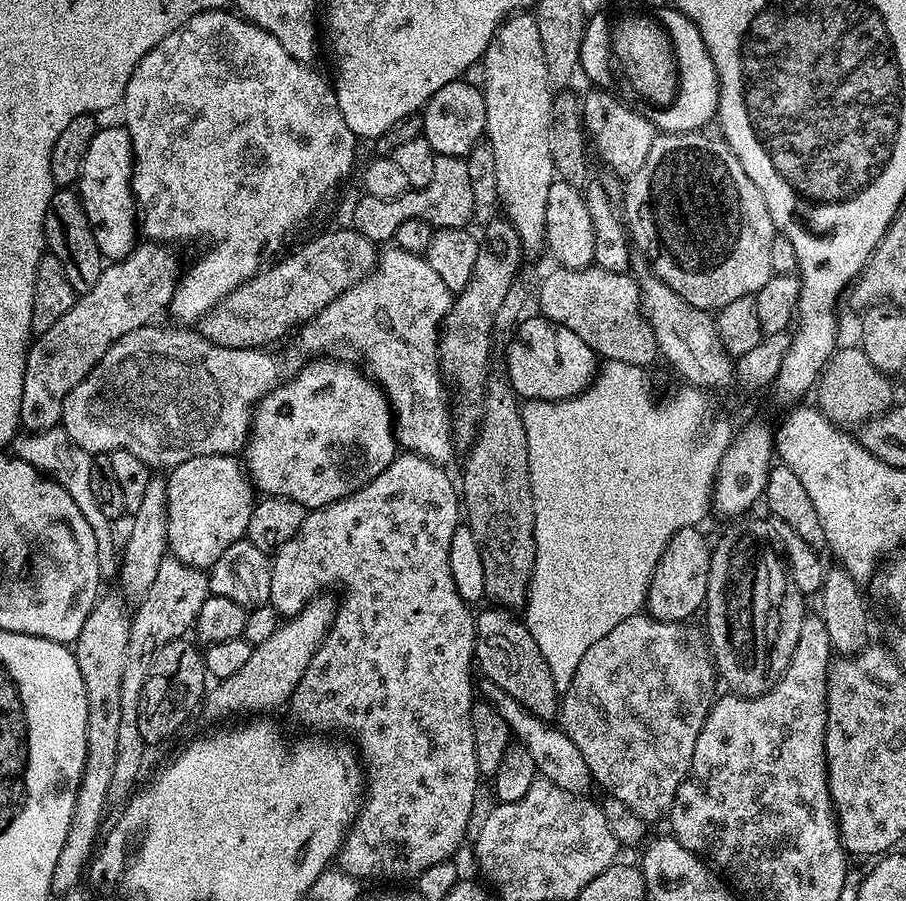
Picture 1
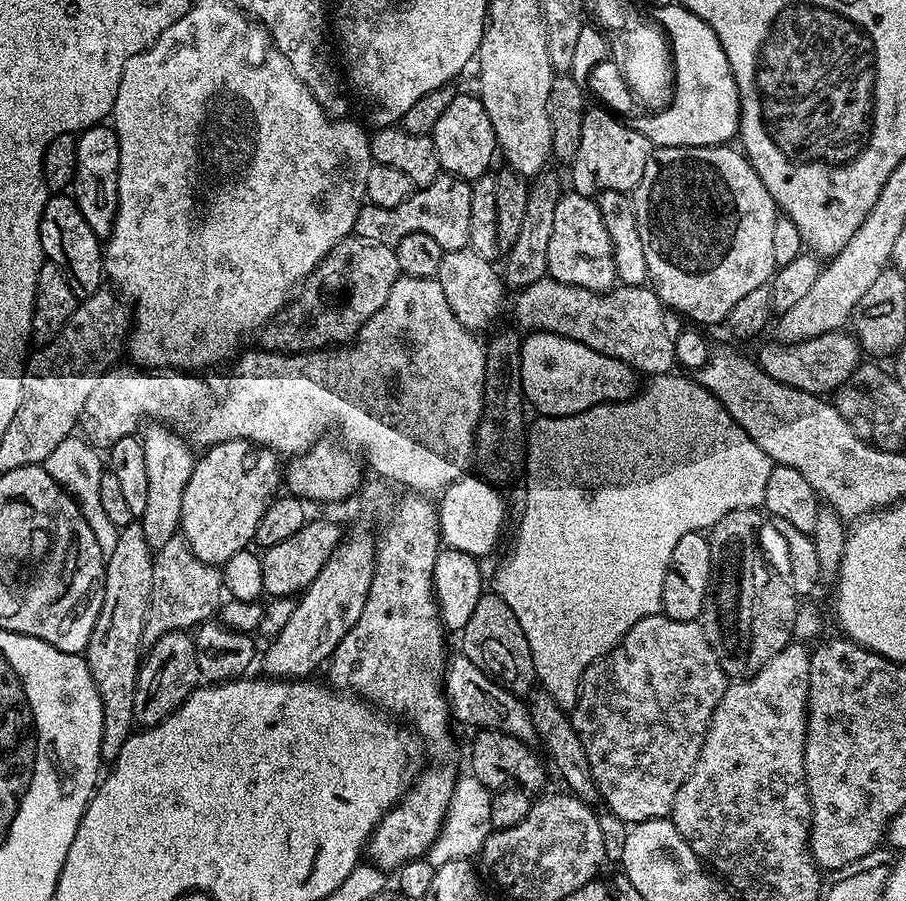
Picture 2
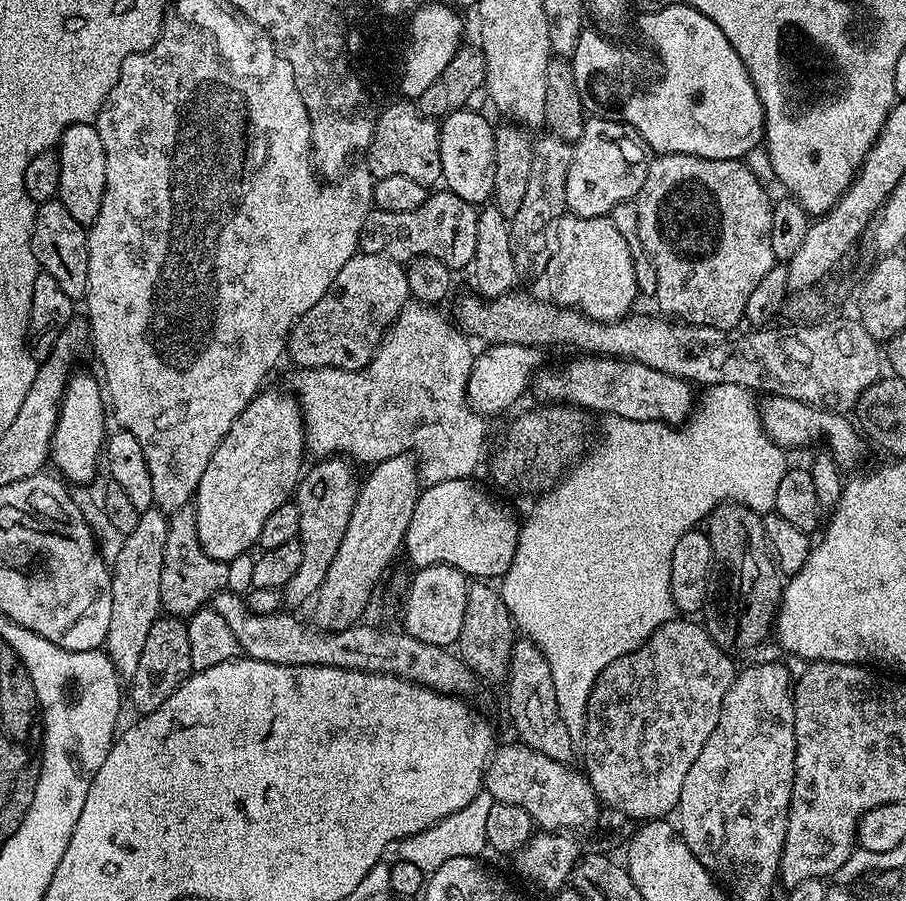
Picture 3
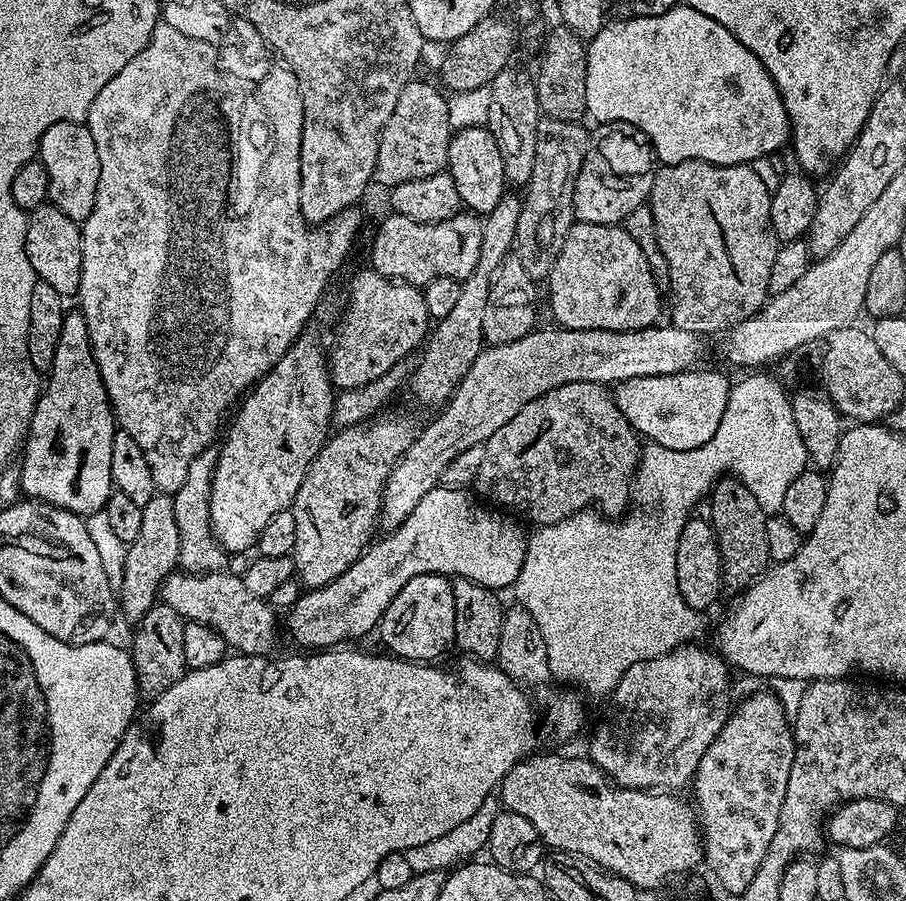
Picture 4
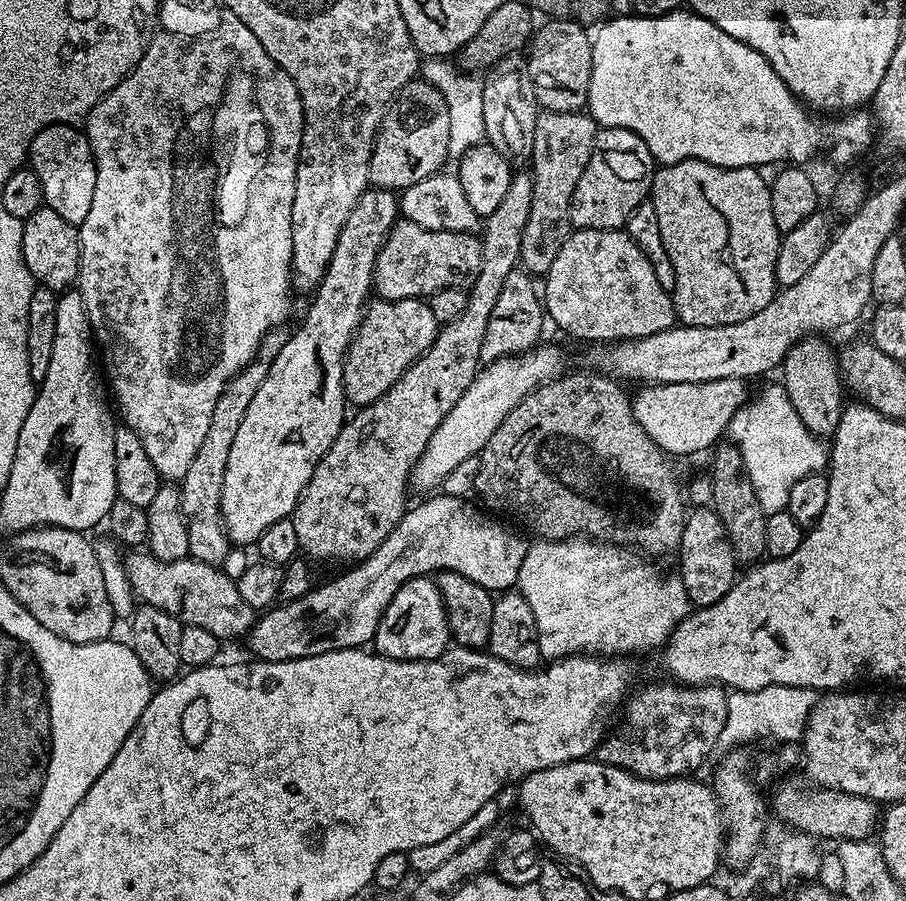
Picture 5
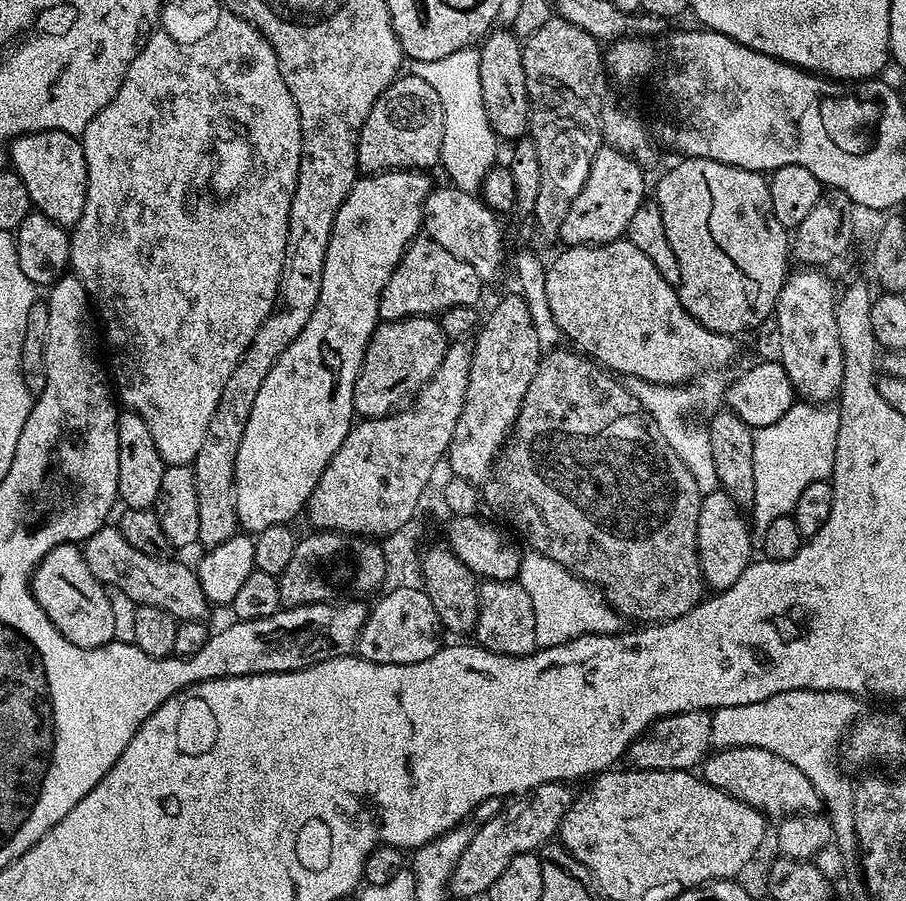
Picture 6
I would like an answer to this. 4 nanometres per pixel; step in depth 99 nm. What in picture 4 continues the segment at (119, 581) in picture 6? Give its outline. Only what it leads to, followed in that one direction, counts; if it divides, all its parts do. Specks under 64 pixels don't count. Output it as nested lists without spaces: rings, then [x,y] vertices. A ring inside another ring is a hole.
[[[183,570],[173,571],[164,579],[158,593],[163,603],[169,604],[190,624],[210,626],[228,643],[233,653],[242,656],[266,656],[276,644],[276,616],[267,599],[250,594],[243,579],[230,570],[203,572],[193,576]]]

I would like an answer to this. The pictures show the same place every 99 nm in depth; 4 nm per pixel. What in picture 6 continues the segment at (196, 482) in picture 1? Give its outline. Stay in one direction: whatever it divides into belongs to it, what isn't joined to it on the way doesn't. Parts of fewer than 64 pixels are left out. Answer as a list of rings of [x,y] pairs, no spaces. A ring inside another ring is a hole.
[[[420,170],[364,174],[357,179],[350,194],[346,194],[334,218],[322,270],[322,290],[314,314],[310,314],[310,322],[306,322],[302,334],[290,342],[270,374],[266,374],[266,382],[262,382],[258,398],[254,398],[254,410],[250,410],[250,418],[246,418],[246,430],[242,430],[242,446],[238,446],[234,478],[236,518],[245,533],[255,534],[266,530],[266,526],[288,524],[299,512],[301,515],[314,486],[318,486],[318,478],[322,478],[322,470],[326,470],[330,458],[334,458],[338,446],[342,446],[352,428],[354,382],[360,373],[370,338],[376,333],[376,325],[381,323],[382,290],[408,245],[422,232],[424,203],[434,187],[433,181],[424,176],[427,175]]]

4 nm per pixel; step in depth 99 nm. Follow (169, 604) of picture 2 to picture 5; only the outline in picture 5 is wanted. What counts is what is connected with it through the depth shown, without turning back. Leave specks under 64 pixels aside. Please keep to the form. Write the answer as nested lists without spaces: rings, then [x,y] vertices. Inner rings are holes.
[[[284,326],[272,328],[262,338],[256,351],[256,358],[249,362],[242,371],[222,390],[218,398],[218,406],[214,406],[214,414],[210,417],[210,430],[206,438],[202,438],[202,447],[194,454],[194,462],[190,462],[190,470],[186,470],[179,485],[182,498],[182,514],[188,519],[190,546],[188,556],[198,562],[206,562],[217,566],[223,565],[230,547],[228,531],[224,528],[224,519],[220,503],[222,502],[222,478],[226,478],[226,458],[230,458],[230,446],[234,442],[234,434],[238,434],[238,426],[246,409],[254,399],[258,386],[266,382],[266,374],[278,358],[278,350],[286,346],[290,335]]]

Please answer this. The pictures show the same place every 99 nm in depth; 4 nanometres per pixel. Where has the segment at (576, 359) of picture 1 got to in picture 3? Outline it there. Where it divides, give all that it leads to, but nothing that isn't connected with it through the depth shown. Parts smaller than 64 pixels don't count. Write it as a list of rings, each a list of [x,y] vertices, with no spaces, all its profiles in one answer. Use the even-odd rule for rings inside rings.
[[[589,356],[582,360],[572,360],[561,368],[537,371],[531,385],[536,391],[537,401],[549,404],[570,404],[589,413],[621,416],[638,422],[660,420],[663,424],[680,426],[694,411],[693,385],[682,378],[662,374],[662,370],[650,370],[642,362],[619,358],[599,358]]]

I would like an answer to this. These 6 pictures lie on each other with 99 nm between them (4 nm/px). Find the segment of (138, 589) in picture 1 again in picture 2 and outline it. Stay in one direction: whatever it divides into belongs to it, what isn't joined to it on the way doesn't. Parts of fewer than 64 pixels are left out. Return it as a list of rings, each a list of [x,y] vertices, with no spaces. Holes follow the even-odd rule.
[[[159,422],[149,423],[143,429],[142,439],[146,450],[148,501],[138,522],[142,526],[142,534],[146,534],[146,542],[155,550],[180,532],[182,494],[186,494],[186,484],[190,482],[194,455],[192,456],[193,449],[188,441],[179,432]]]

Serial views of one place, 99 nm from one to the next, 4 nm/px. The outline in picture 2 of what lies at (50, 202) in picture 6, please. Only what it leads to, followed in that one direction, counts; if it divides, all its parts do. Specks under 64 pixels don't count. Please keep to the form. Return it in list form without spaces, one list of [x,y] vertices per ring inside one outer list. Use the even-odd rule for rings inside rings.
[[[107,123],[95,124],[79,133],[76,149],[76,178],[74,181],[74,199],[82,210],[82,218],[86,218],[90,230],[101,238],[112,232],[112,223],[116,217],[116,183],[118,182],[118,138]]]

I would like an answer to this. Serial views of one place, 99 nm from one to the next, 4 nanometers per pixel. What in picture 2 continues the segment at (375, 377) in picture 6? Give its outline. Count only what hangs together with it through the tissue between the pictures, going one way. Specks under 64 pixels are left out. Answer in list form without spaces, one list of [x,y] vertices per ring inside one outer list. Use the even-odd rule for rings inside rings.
[[[355,234],[347,236],[334,246],[334,250],[330,250],[328,257],[317,266],[316,271],[299,289],[295,299],[259,333],[258,339],[264,343],[261,345],[267,351],[285,354],[318,352],[331,349],[333,346],[347,345],[355,341],[364,323],[374,314],[378,314],[378,310],[382,310],[386,298],[390,298],[390,286],[394,286],[394,282],[401,275],[393,245],[370,242]]]

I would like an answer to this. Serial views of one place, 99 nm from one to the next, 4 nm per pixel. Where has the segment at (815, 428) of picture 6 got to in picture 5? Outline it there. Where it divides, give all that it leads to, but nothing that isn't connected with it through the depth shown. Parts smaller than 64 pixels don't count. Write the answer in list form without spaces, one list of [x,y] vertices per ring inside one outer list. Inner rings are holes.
[[[783,383],[768,384],[755,396],[756,393],[736,411],[734,418],[728,423],[726,436],[742,458],[744,471],[754,486],[754,494],[758,494],[758,502],[764,513],[783,512],[790,502],[790,490],[811,472],[823,473],[829,463],[830,452],[821,437],[810,434],[810,430],[802,426],[802,418],[798,418],[798,410],[790,406],[790,398]]]

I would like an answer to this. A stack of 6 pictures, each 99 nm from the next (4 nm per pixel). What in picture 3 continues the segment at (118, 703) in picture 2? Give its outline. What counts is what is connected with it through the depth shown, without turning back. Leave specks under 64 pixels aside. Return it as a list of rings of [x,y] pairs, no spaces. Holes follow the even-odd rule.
[[[153,506],[140,513],[138,526],[124,537],[122,551],[110,565],[112,601],[110,602],[110,630],[102,648],[121,677],[131,678],[138,670],[138,658],[142,646],[146,646],[146,634],[161,615],[160,587],[162,586],[162,553],[166,551],[168,516]]]

